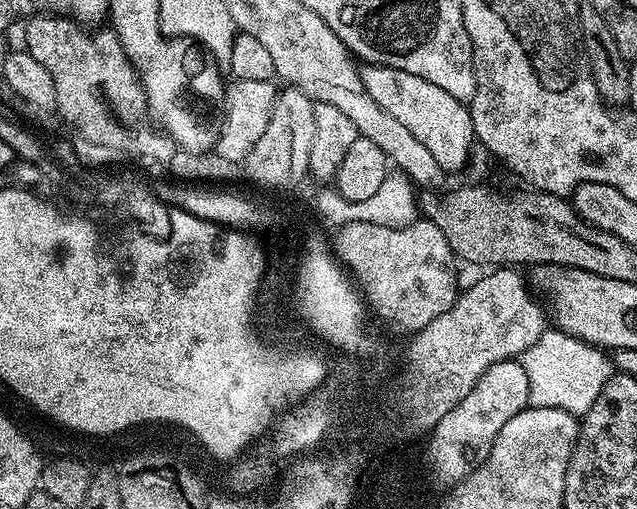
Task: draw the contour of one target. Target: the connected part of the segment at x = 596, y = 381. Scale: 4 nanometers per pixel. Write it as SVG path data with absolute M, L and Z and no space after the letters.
M548 330L520 357L524 374L528 374L530 404L536 408L568 410L573 416L583 417L600 398L607 380L610 379L612 360L603 349L577 340L561 330Z

